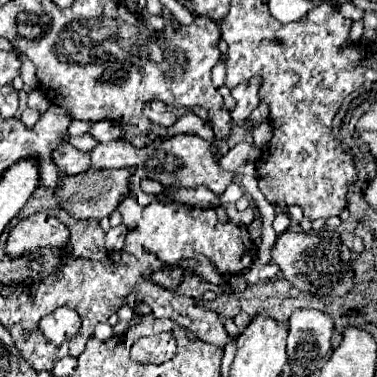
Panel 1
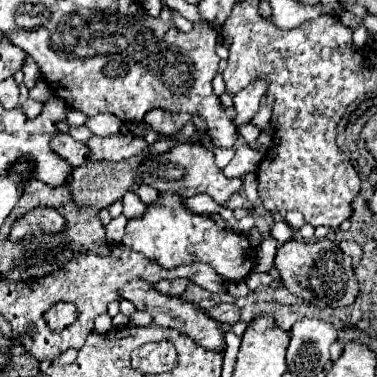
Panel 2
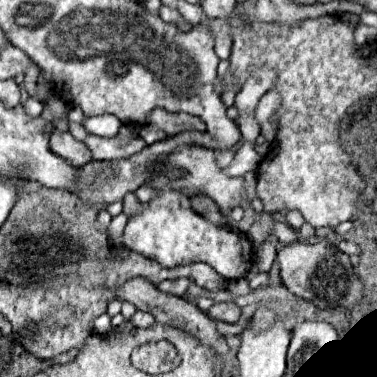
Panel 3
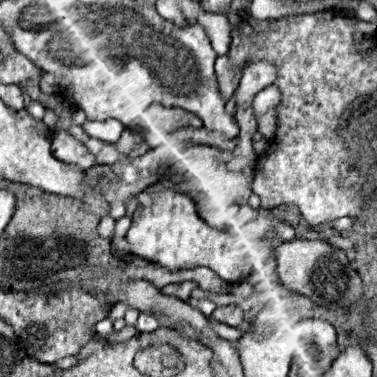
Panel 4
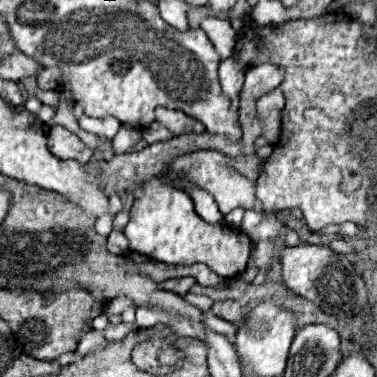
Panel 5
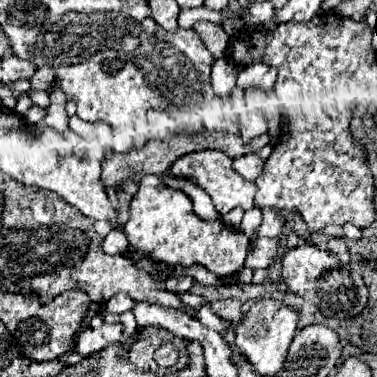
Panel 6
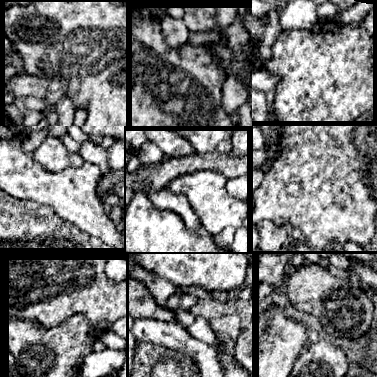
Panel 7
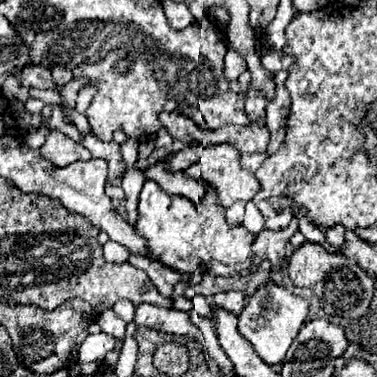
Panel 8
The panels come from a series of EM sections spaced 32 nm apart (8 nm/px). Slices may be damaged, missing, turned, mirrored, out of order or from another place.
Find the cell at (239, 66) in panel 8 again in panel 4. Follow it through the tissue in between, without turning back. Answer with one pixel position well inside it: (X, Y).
(228, 80)

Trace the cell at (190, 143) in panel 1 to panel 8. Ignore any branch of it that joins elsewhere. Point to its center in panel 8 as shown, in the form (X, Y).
(220, 167)

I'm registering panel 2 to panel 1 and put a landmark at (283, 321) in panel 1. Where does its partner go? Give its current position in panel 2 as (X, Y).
(283, 329)

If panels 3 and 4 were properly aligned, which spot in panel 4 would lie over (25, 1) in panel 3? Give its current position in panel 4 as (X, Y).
(28, 5)

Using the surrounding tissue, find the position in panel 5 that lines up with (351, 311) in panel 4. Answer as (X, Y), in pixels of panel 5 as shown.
(354, 315)

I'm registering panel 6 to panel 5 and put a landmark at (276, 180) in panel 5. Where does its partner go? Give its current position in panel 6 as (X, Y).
(274, 180)

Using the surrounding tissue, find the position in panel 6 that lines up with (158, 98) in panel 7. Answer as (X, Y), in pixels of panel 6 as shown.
(149, 76)

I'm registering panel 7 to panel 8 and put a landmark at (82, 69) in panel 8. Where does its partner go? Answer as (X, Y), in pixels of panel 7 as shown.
(81, 80)

